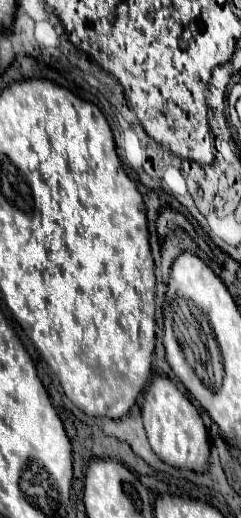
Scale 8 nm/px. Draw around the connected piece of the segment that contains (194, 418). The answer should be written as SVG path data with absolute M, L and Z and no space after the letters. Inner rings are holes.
M154 375L146 385L142 399L144 427L154 453L172 467L194 471L206 469L210 457L210 441L206 427L194 403L174 385L174 381L166 375Z

